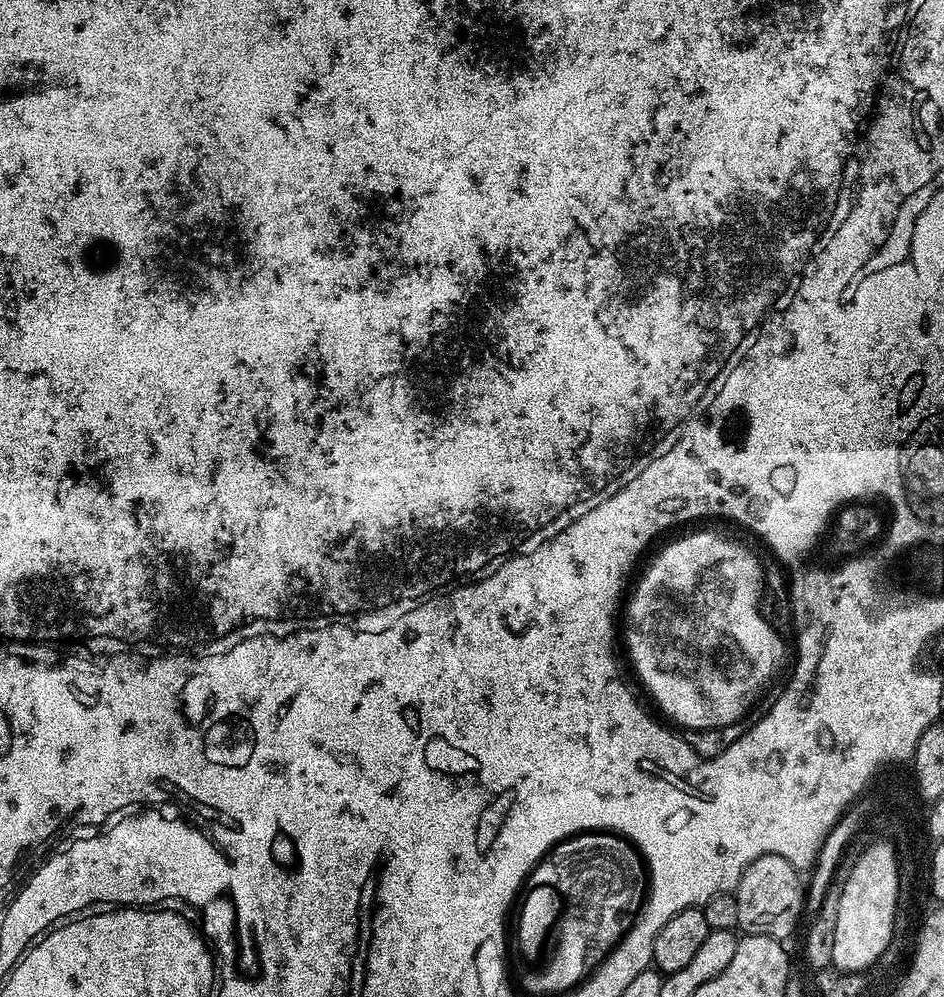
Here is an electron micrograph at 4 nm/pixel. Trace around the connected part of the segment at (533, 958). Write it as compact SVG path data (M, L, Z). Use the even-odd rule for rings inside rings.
M524 871L521 876L521 885L518 886L516 896L512 899L512 907L508 909L504 919L504 930L506 933L507 963L515 974L538 974L544 972L546 966L550 966L550 960L554 958L566 930L566 922L570 922L568 912L558 912L558 900L554 892L550 892L546 886L540 886L532 876Z

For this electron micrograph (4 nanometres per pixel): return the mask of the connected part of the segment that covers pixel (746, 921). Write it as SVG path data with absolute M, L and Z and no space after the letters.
M763 856L750 862L734 890L739 931L750 936L769 936L781 942L787 941L804 908L804 884L800 876L798 869L786 862L786 858Z

